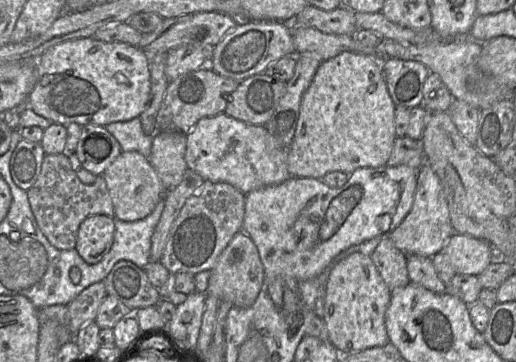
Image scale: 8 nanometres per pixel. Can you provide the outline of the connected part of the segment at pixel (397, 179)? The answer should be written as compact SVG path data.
M410 165L357 168L341 187L330 187L322 179L291 176L282 183L247 193L242 230L258 249L265 278L286 275L299 282L315 278L344 250L375 237L387 236L412 208L417 171Z

